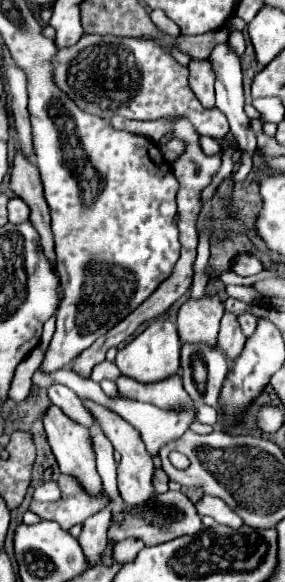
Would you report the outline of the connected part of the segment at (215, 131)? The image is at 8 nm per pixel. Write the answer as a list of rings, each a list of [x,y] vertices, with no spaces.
[[[84,34],[72,48],[58,48],[52,58],[52,78],[56,86],[72,98],[72,102],[104,120],[124,116],[139,121],[180,116],[188,118],[200,136],[222,140],[230,128],[226,116],[218,108],[204,108],[188,84],[188,68],[178,64],[158,40],[124,38],[112,34]]]

